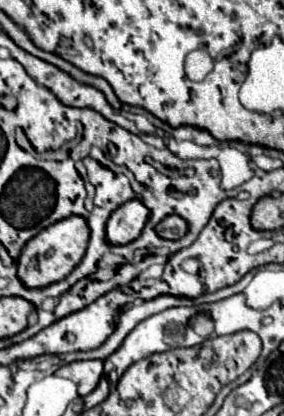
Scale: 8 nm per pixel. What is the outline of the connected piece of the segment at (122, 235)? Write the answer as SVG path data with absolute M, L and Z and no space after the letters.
M140 199L126 201L112 213L108 221L108 227L106 227L108 241L114 245L126 245L134 241L142 233L148 217L150 217L150 211Z

